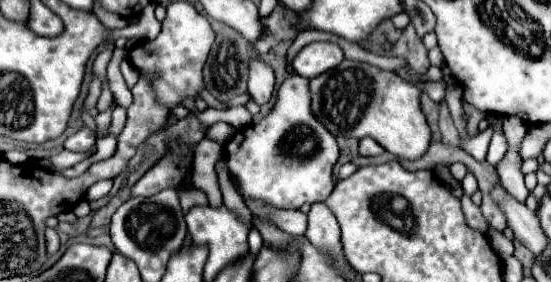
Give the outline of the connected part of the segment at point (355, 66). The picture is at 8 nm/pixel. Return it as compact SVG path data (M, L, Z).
M343 60L337 68L311 80L311 110L333 136L371 136L387 152L405 160L417 160L431 144L431 130L421 112L419 94L417 86L401 80L395 72Z

